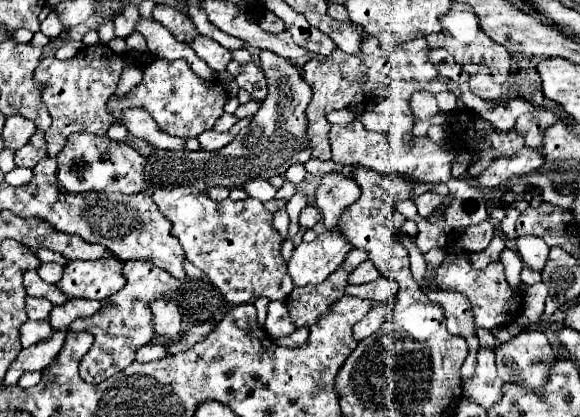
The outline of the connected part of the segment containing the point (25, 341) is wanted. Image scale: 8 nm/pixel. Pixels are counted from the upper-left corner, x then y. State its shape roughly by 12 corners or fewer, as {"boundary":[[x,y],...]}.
{"boundary":[[27,320],[21,328],[23,348],[47,340],[47,320]]}

